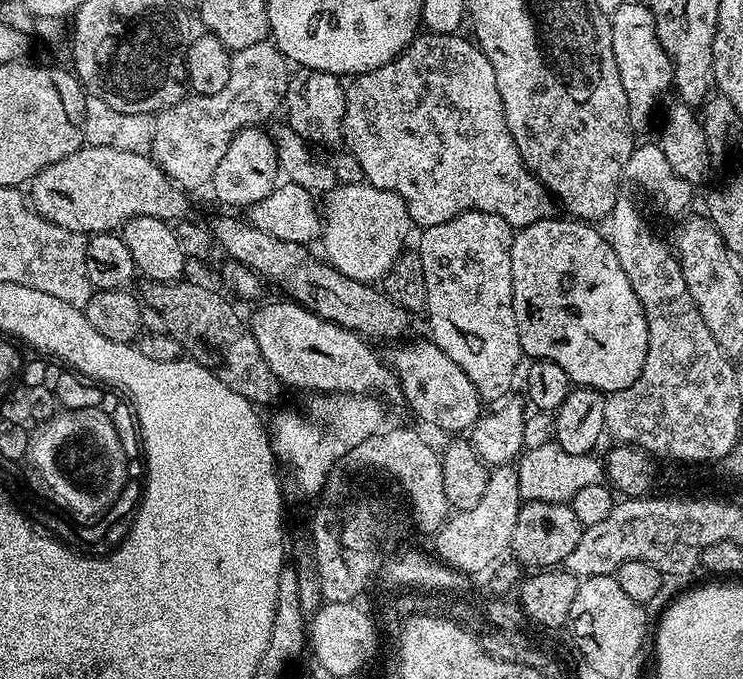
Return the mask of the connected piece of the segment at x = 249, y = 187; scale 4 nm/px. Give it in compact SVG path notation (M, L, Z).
M260 126L243 128L230 142L230 146L226 150L222 162L218 162L218 170L214 170L214 178L210 185L210 192L213 192L222 203L229 204L232 207L229 209L238 210L234 208L241 208L241 210L247 210L254 204L260 204L262 198L266 198L266 194L270 194L278 183L276 147L273 144L271 135L267 131L264 133L264 130Z

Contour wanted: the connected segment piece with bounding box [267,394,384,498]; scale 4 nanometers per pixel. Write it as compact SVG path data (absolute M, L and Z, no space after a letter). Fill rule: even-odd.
M320 394L313 400L316 401L312 404L312 416L320 424L311 424L296 412L276 412L272 416L272 424L270 420L267 429L272 441L272 452L283 467L284 464L288 467L297 490L304 496L316 498L324 491L324 484L328 481L328 475L336 460L342 458L352 447L364 444L366 438L381 430L384 424L384 408L379 404L381 401L372 394Z

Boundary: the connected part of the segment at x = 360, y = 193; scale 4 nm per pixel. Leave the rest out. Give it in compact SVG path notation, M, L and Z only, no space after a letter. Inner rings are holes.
M363 182L341 184L327 193L326 200L328 205L322 208L322 245L327 263L351 280L383 281L390 266L394 266L406 248L404 239L408 236L410 221L404 199Z

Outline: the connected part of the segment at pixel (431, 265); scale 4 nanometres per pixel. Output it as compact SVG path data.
M464 212L460 216L450 218L450 222L442 222L438 226L423 229L419 235L418 251L422 258L422 274L426 274L426 290L428 291L426 317L428 316L428 328L432 331L430 333L432 343L437 344L447 356L454 358L454 362L458 362L458 366L462 366L466 378L470 378L470 382L474 382L481 401L491 402L502 398L507 392L513 391L515 384L512 383L516 380L516 367L519 366L520 360L522 361L518 322L514 318L514 294L512 293L512 237L514 229L502 218L489 212Z

